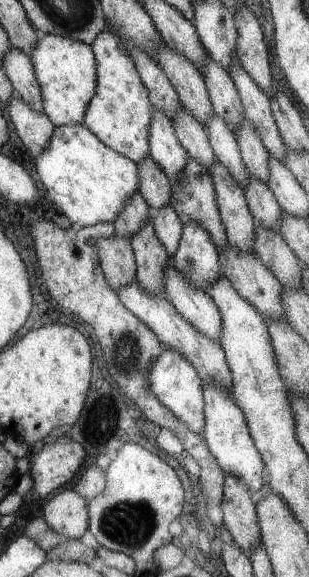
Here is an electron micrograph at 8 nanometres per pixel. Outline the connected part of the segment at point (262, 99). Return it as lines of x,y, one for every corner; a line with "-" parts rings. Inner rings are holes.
239,59
231,60
229,74
233,79
239,98
241,98
246,120
257,130
257,134
259,134
259,138
261,138
269,156
275,156
279,162
285,164
287,147
279,134
269,97
259,88
258,84
253,82
253,78
243,70

